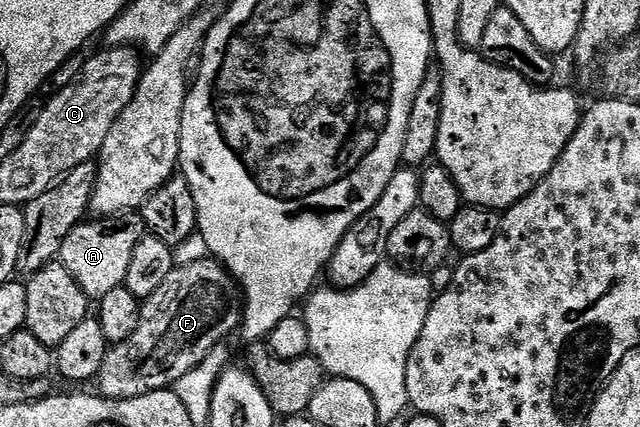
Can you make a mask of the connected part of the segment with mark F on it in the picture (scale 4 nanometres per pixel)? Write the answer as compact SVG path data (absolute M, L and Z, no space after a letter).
M216 259L177 265L155 295L144 298L139 327L130 341L112 346L103 359L103 367L95 378L100 396L138 397L156 389L176 386L177 380L191 371L207 354L214 352L224 337L238 332L243 321L243 294L232 275Z

